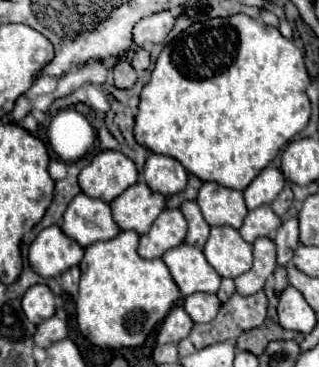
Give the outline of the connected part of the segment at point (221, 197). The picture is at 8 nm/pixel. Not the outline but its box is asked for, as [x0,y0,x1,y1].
[197,183,247,229]

